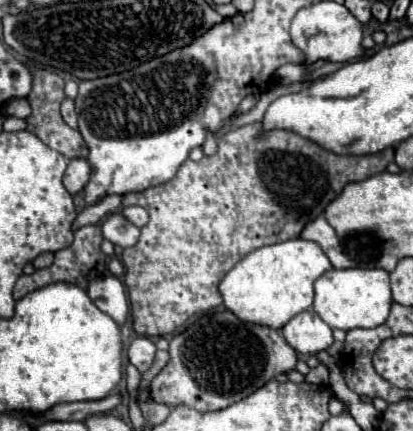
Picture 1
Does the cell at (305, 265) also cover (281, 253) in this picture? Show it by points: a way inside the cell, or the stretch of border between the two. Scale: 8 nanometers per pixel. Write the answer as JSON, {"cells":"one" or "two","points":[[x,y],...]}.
{"cells":"one","points":[[302,267]]}

